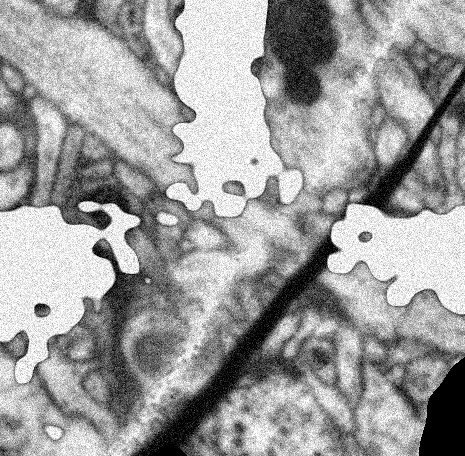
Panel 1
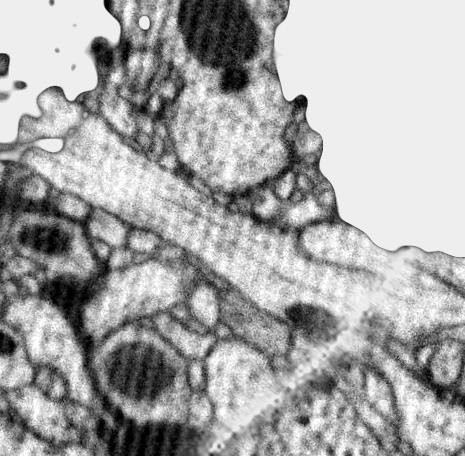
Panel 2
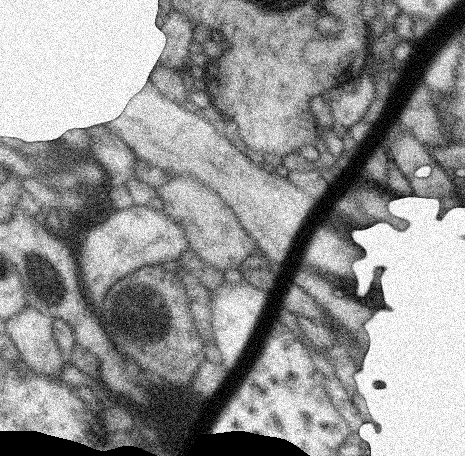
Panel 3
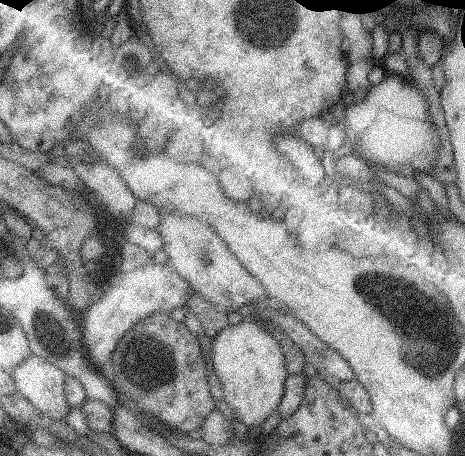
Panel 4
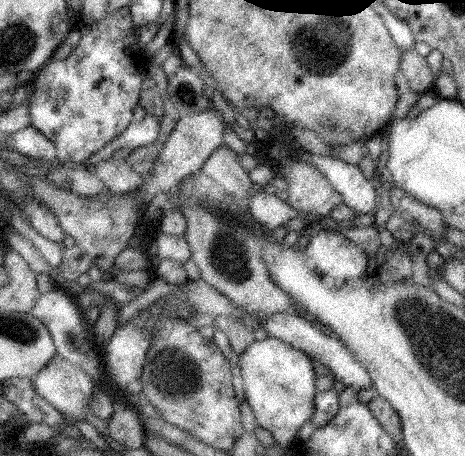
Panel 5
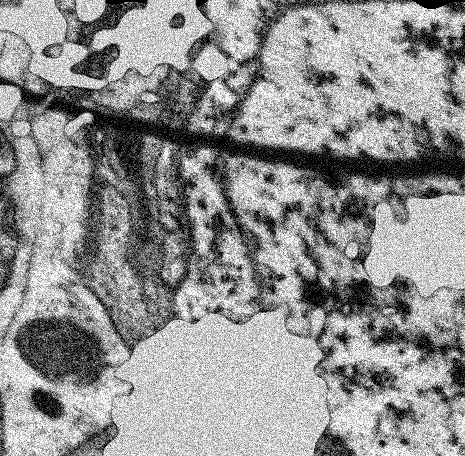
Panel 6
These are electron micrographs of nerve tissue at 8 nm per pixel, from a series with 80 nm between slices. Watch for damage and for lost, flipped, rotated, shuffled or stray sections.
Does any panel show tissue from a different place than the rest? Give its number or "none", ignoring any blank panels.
6

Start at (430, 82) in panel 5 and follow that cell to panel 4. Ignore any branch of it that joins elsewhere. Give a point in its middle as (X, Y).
(362, 48)

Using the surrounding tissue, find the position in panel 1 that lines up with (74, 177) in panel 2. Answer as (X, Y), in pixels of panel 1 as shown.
(135, 144)

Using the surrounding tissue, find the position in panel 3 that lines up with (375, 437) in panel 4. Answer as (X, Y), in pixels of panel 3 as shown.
(334, 373)

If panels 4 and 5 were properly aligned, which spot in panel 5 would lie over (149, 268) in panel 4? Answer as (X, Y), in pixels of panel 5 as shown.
(180, 283)

